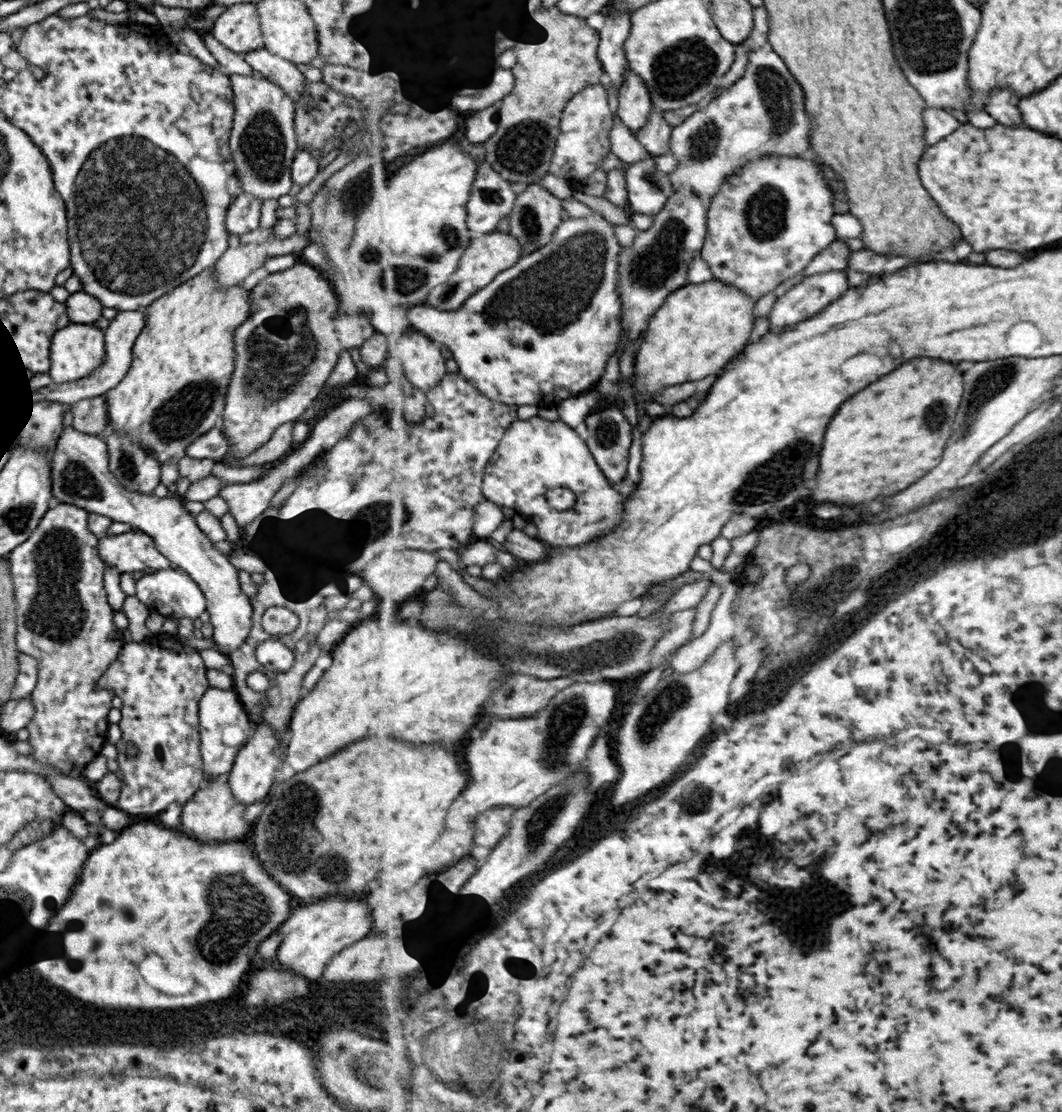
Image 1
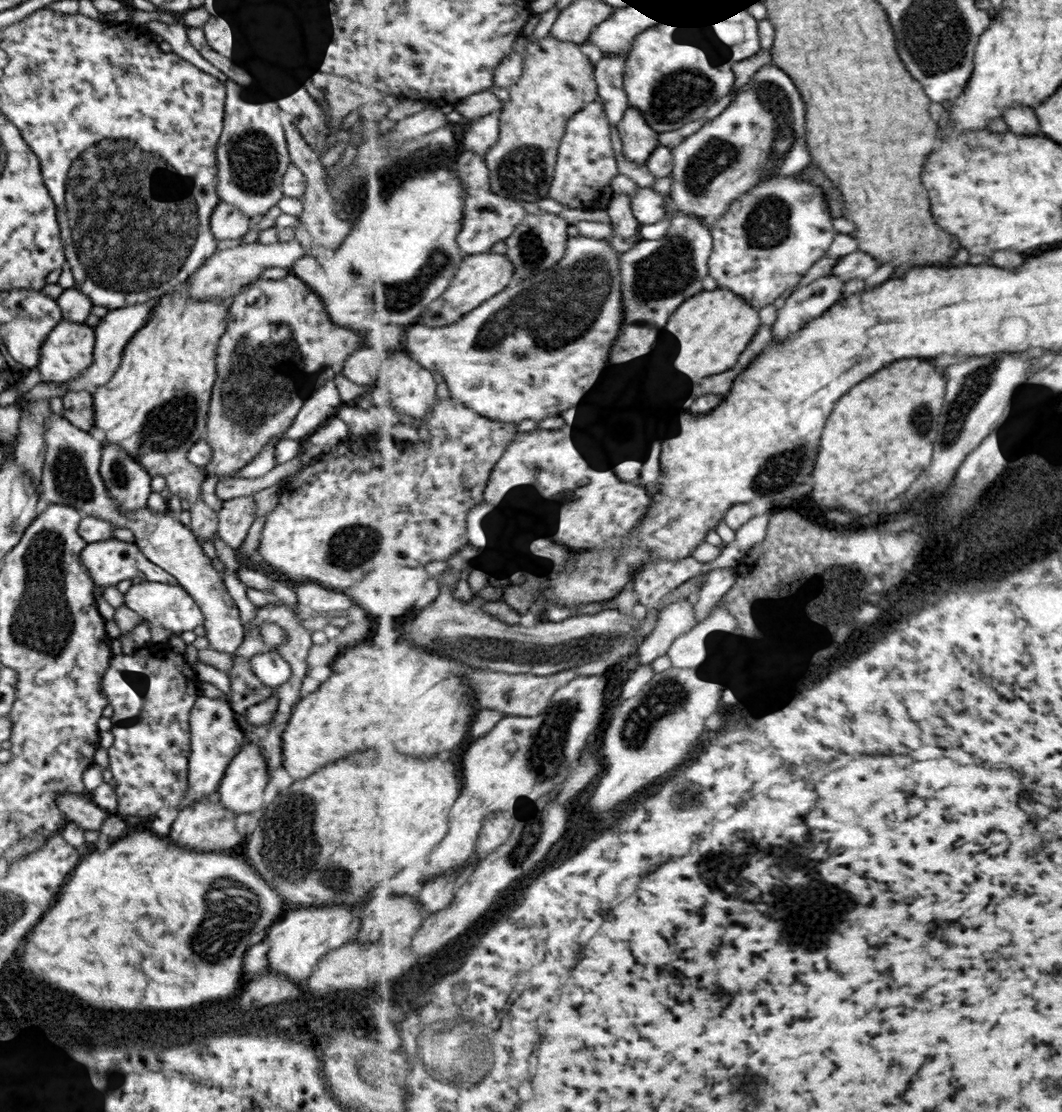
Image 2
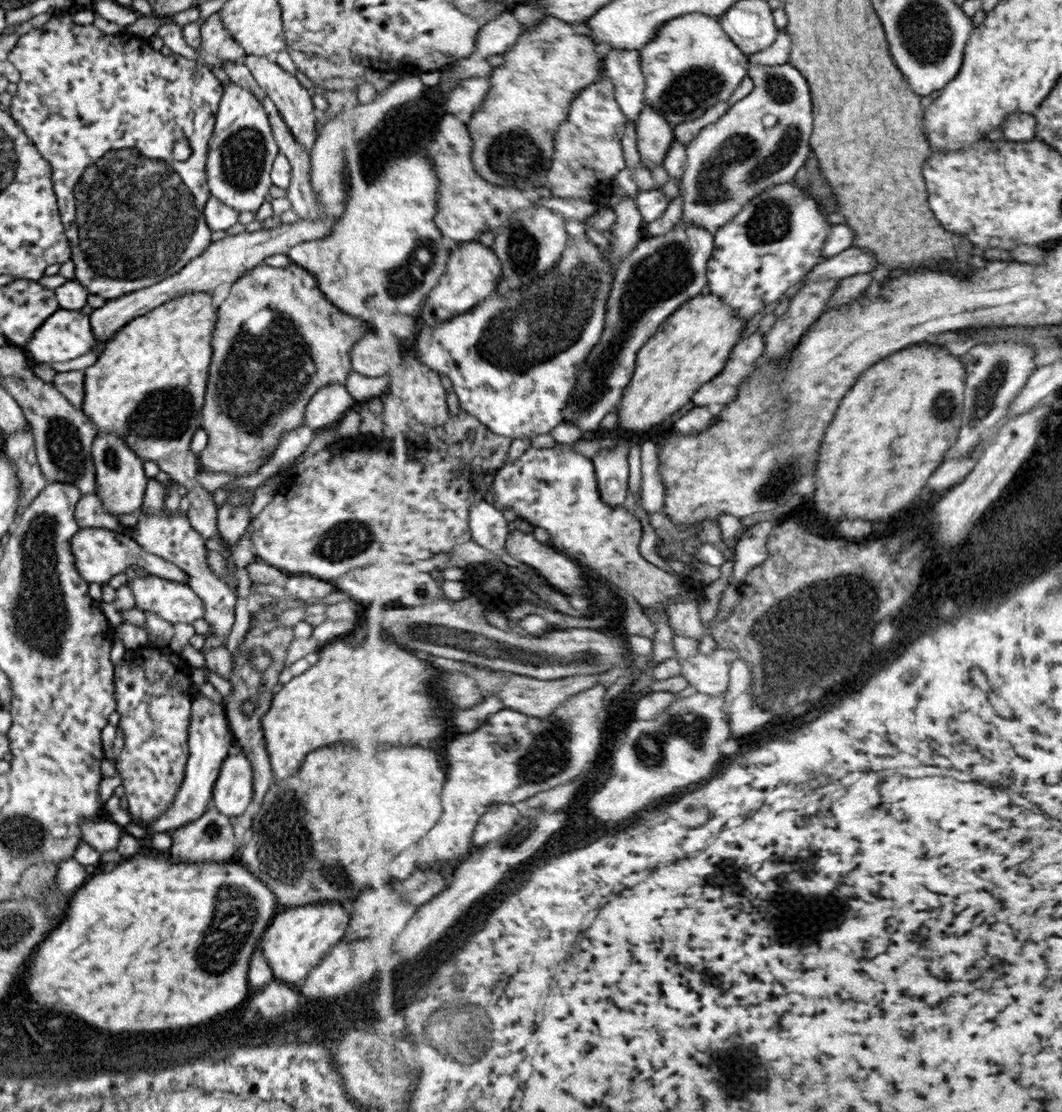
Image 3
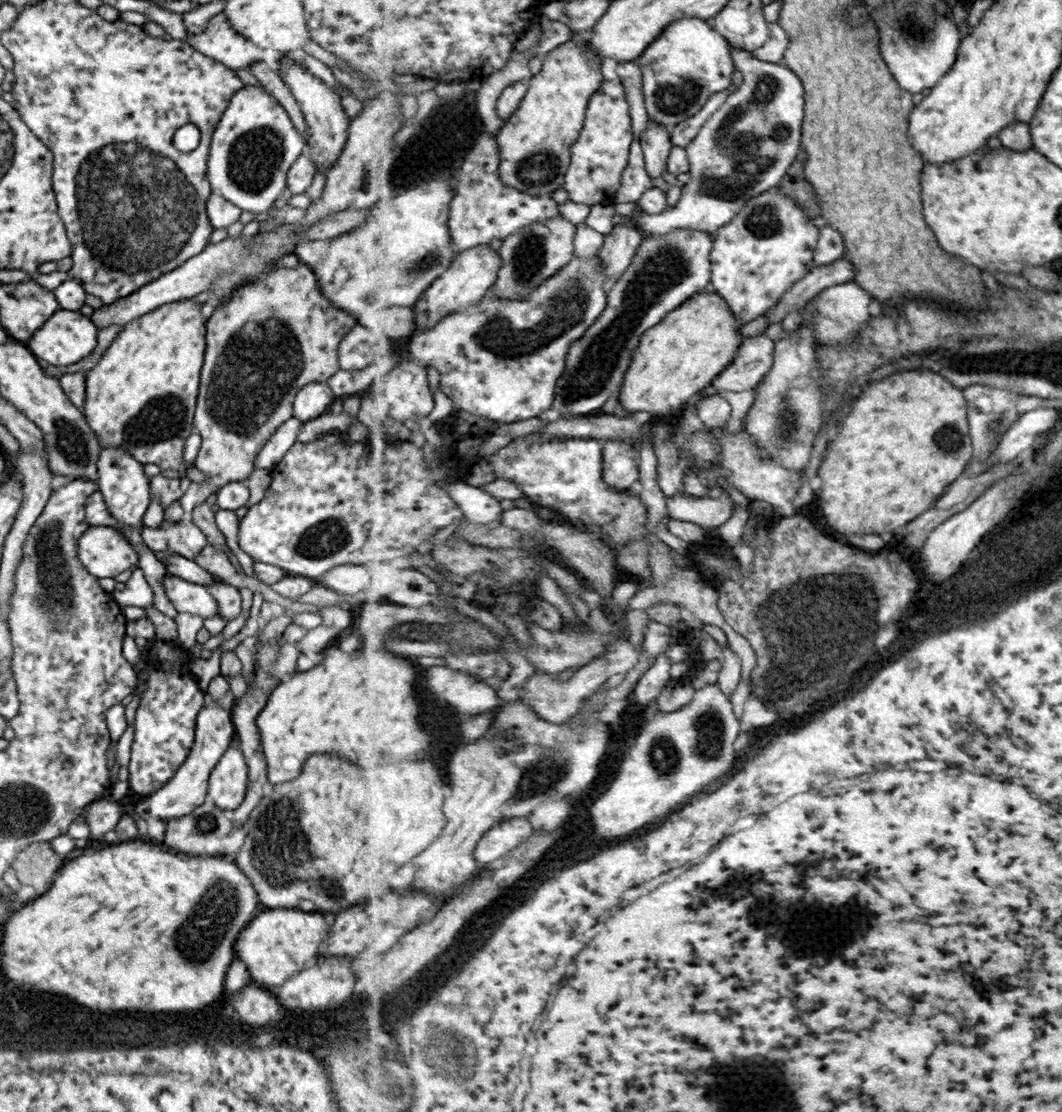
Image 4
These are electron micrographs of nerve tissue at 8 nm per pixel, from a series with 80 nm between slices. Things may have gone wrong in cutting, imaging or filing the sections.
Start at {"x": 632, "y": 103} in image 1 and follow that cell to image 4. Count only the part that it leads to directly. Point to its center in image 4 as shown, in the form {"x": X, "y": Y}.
{"x": 657, "y": 145}

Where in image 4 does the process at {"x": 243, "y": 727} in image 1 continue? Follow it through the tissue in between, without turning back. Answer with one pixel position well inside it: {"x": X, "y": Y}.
{"x": 214, "y": 731}

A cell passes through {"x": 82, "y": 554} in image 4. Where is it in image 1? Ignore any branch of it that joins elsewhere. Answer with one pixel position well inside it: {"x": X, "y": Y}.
{"x": 130, "y": 553}

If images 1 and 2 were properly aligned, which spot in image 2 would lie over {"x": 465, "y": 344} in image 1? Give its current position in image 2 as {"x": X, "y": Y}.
{"x": 460, "y": 360}

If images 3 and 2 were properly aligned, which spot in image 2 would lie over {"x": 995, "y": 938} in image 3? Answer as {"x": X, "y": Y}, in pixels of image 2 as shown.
{"x": 1010, "y": 927}

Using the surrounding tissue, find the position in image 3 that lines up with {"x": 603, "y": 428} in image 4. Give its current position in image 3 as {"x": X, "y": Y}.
{"x": 598, "y": 452}

